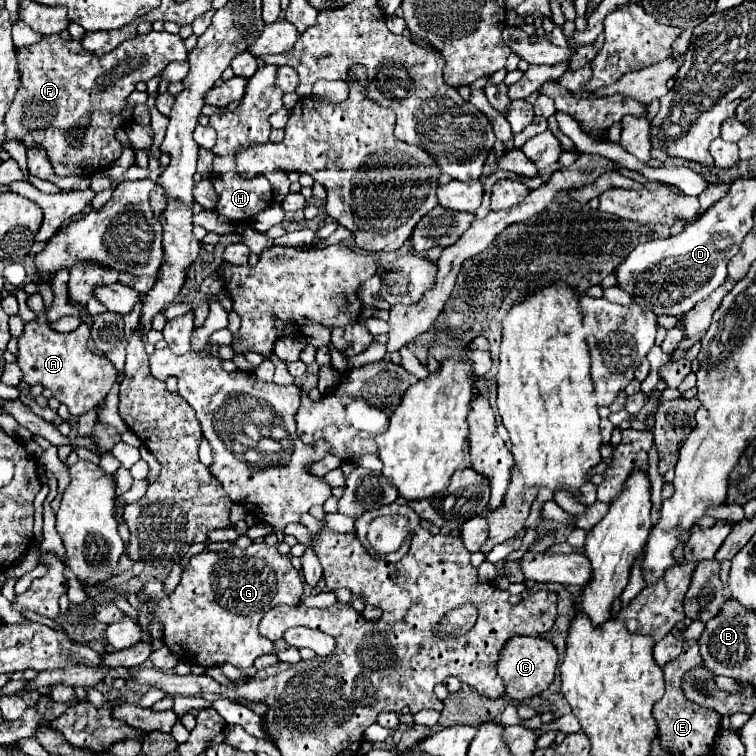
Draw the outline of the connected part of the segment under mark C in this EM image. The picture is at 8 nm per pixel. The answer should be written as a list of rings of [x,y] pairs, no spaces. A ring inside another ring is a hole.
[[[513,636],[507,640],[507,644],[499,650],[499,660],[497,660],[497,672],[505,682],[505,694],[515,702],[523,704],[525,700],[541,694],[545,688],[555,678],[557,670],[557,650],[553,648],[551,642],[543,638],[533,638],[533,636]]]

